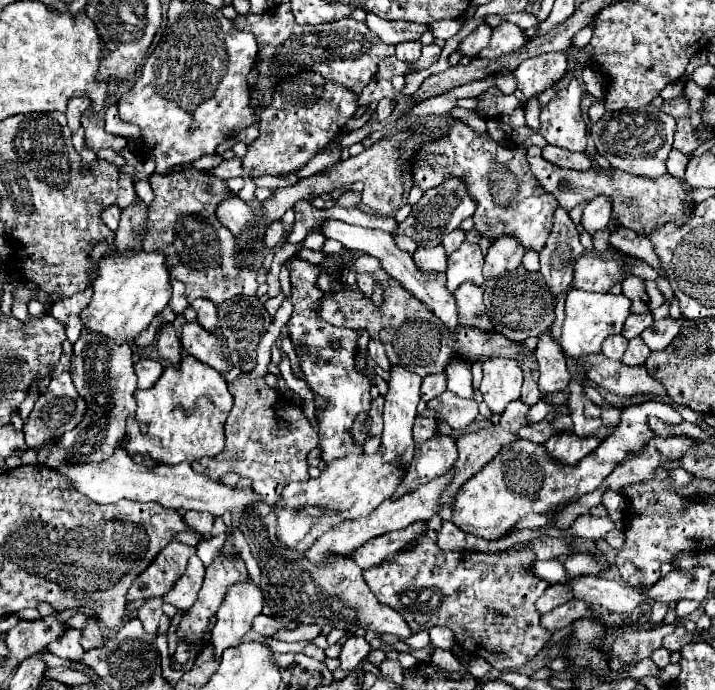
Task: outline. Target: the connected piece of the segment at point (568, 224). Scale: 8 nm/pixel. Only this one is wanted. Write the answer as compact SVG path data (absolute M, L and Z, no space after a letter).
M566 210L554 212L554 226L550 236L540 250L540 272L552 290L552 294L568 292L572 284L572 272L576 260L582 256L584 248L580 236Z

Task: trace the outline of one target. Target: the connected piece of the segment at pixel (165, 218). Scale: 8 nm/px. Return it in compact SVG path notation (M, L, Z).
M184 170L176 174L152 174L150 178L154 200L148 206L146 222L146 250L160 250L166 256L170 278L180 280L186 286L188 302L196 298L222 304L234 296L256 294L256 272L240 270L236 266L238 240L232 232L216 220L216 204L228 198L230 190L224 180L206 176L200 170Z

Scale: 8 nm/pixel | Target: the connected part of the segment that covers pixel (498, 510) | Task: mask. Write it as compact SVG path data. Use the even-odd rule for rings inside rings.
M644 402L640 406L628 406L626 410L622 410L620 424L614 428L614 432L576 466L556 462L552 456L548 456L544 444L514 440L512 444L504 446L492 458L492 462L488 462L488 466L480 470L480 474L464 482L452 506L452 522L466 534L496 540L508 534L508 530L528 512L540 514L576 502L580 496L594 492L618 464L622 464L630 454L638 454L648 444L648 440L654 438L648 422L648 418L652 416L670 426L678 426L684 422L682 416L664 402Z

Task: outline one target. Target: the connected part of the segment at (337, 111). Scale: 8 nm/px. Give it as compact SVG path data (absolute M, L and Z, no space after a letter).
M304 70L278 82L272 92L272 102L260 112L260 136L248 146L248 152L242 158L244 170L250 178L258 178L264 174L290 174L304 168L308 160L340 134L356 108L358 96L338 82L322 78L322 74Z

